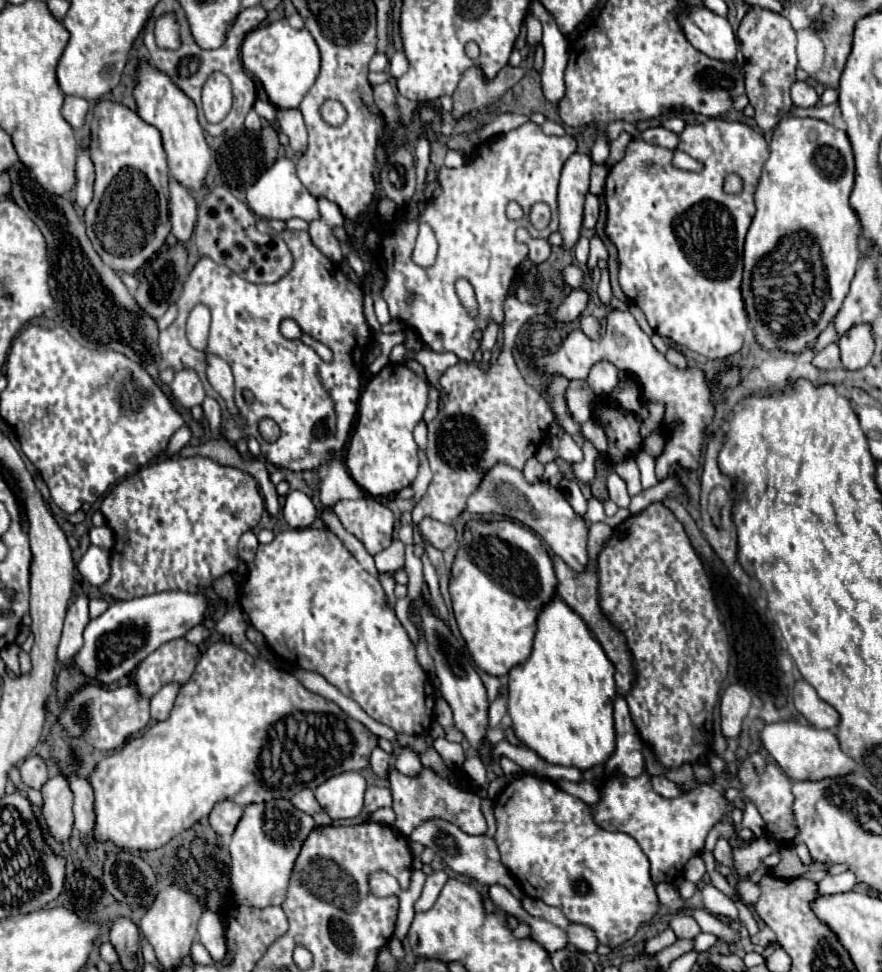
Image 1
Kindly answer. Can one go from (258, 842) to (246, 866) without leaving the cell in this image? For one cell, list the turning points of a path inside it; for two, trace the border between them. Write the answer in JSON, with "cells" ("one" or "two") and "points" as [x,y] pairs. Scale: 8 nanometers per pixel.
{"cells":"one","points":[[257,869]]}

